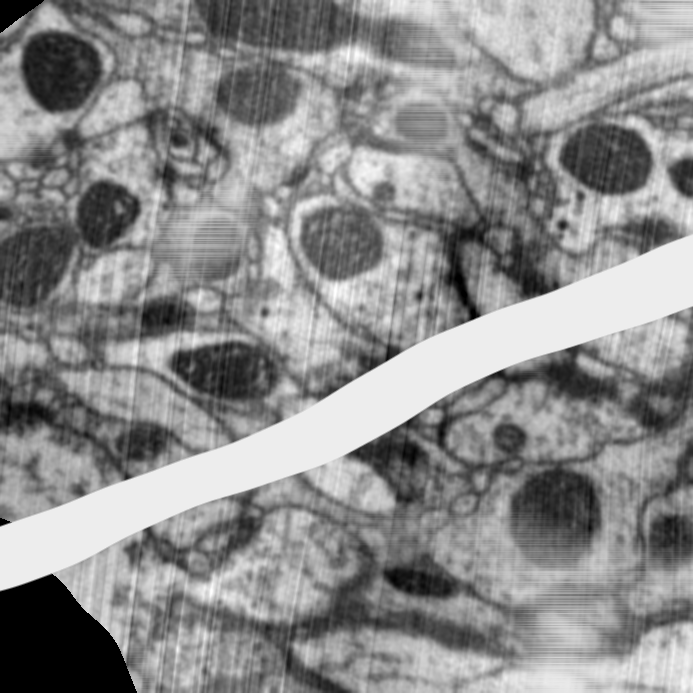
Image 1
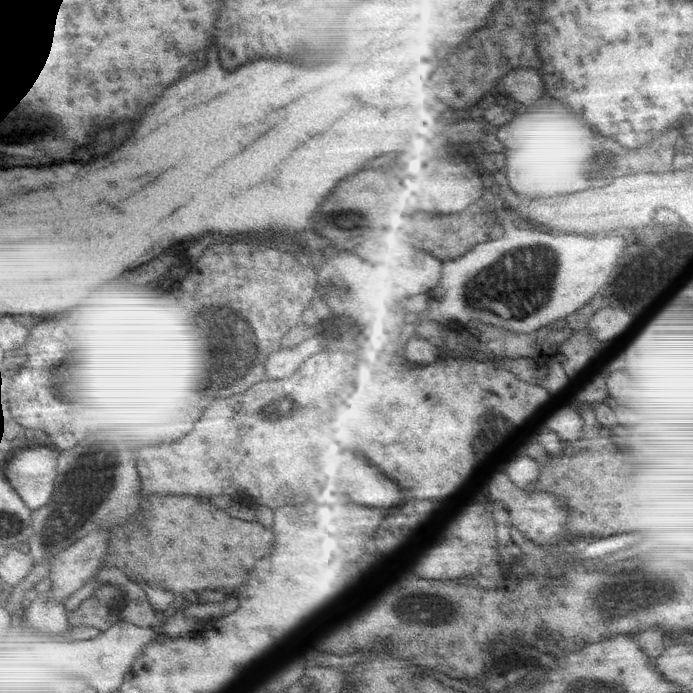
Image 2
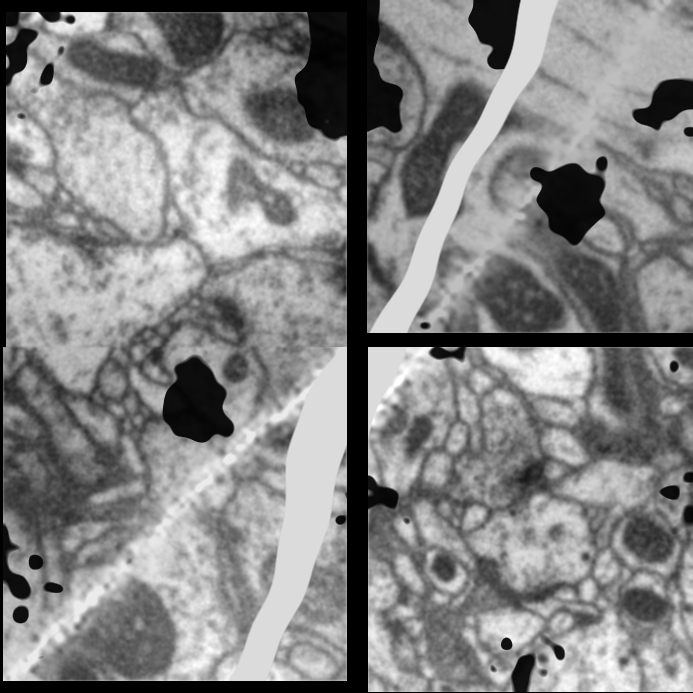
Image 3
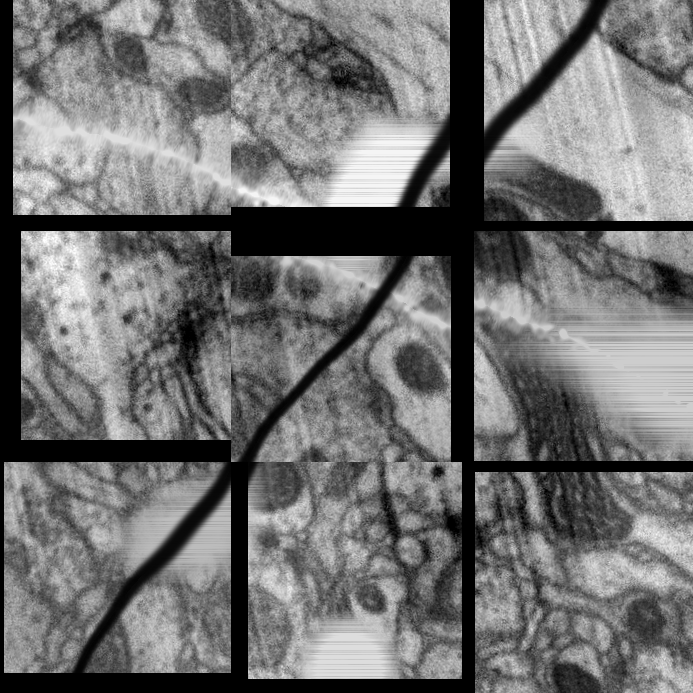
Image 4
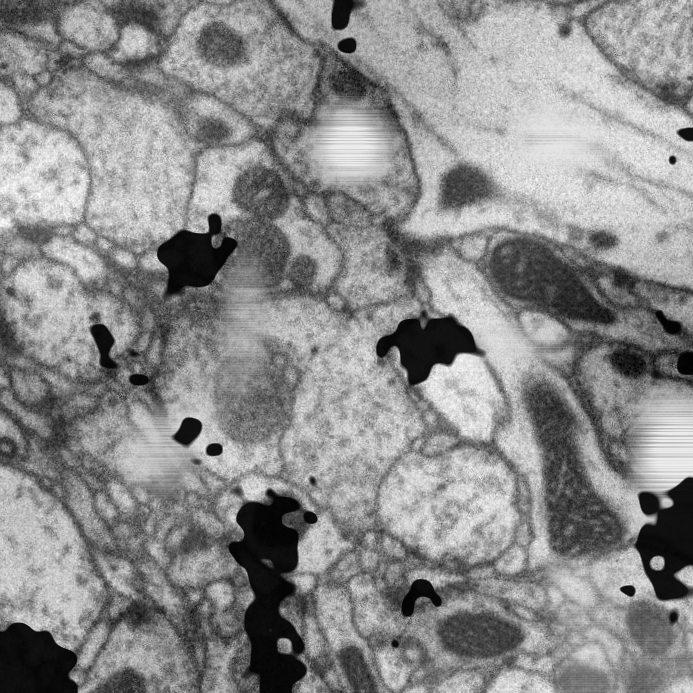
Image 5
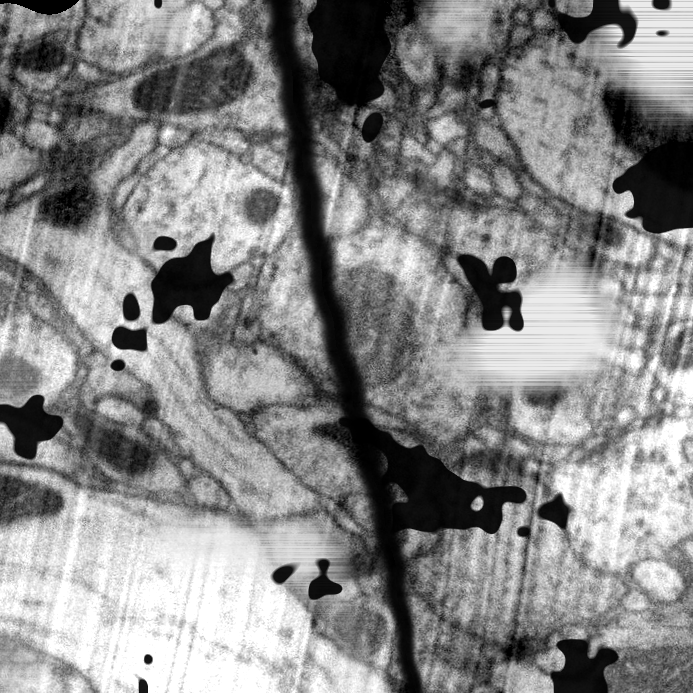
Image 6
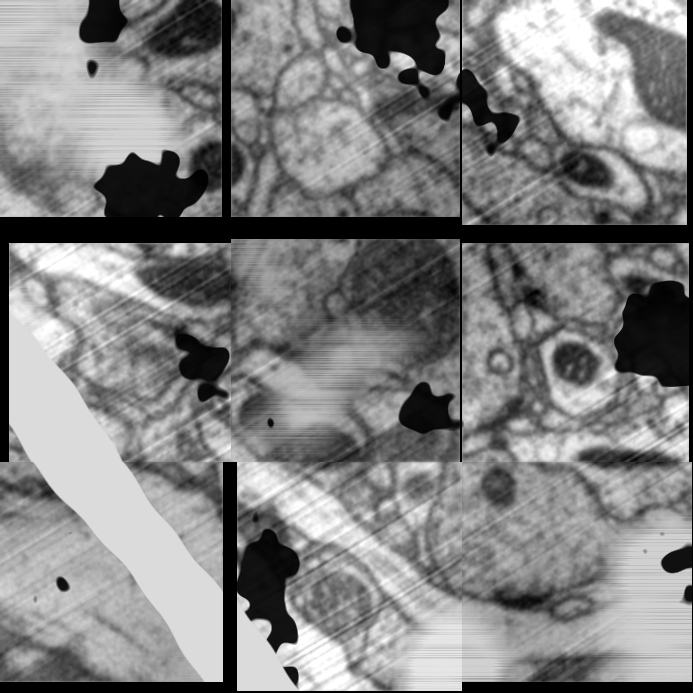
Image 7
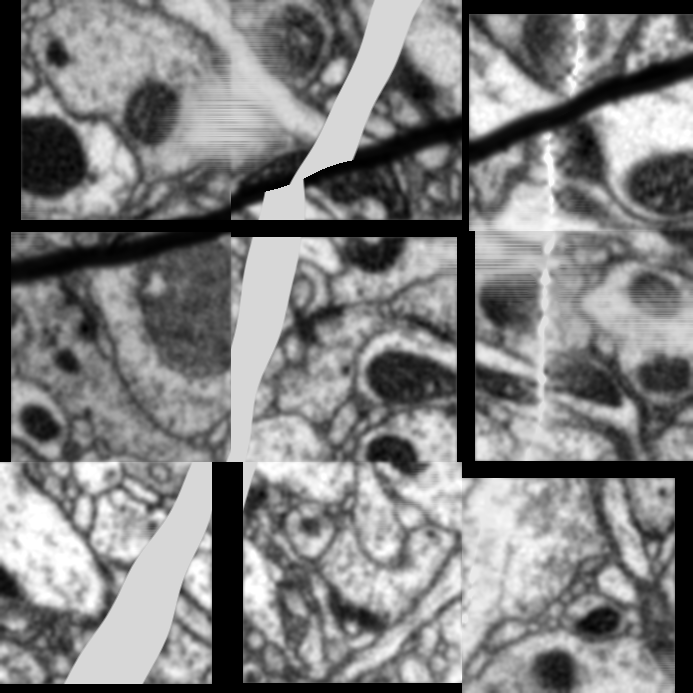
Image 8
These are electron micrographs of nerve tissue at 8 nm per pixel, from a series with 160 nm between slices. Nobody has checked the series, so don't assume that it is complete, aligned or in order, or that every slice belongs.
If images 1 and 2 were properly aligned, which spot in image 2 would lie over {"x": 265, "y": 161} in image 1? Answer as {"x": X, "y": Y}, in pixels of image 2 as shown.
{"x": 565, "y": 453}

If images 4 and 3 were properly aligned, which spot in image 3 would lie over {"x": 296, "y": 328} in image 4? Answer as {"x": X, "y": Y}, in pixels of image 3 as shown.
{"x": 289, "y": 265}

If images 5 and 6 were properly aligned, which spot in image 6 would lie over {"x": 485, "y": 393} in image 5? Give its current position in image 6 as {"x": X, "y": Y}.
{"x": 182, "y": 334}

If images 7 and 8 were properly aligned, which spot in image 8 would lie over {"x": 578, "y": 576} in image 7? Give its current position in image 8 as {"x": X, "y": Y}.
{"x": 82, "y": 12}

